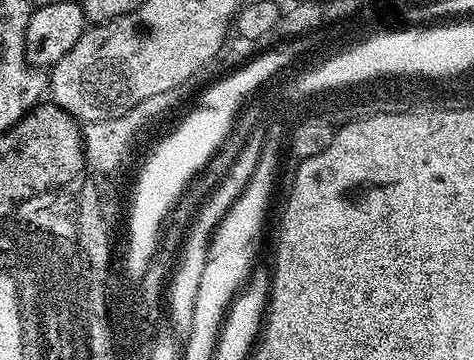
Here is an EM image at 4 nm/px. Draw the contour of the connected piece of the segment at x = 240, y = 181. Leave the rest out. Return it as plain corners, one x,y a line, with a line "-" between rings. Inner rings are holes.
260,136
248,141
241,151
240,157
236,157
236,165
228,169
228,177
220,181
220,185
208,197
208,201
198,211
198,216
190,224
185,232
185,243
182,246
181,255
178,257
177,267
175,267
172,276
169,278
168,290
164,295
165,306
170,306
170,323
174,327
183,326
184,313
190,312
196,305
196,292
200,285
200,276
204,274
204,265
208,265
208,249
210,248
210,238
214,236
215,229
222,224
222,219
232,209
232,205
244,193
252,173
256,173
259,163
262,162
262,153
264,144

